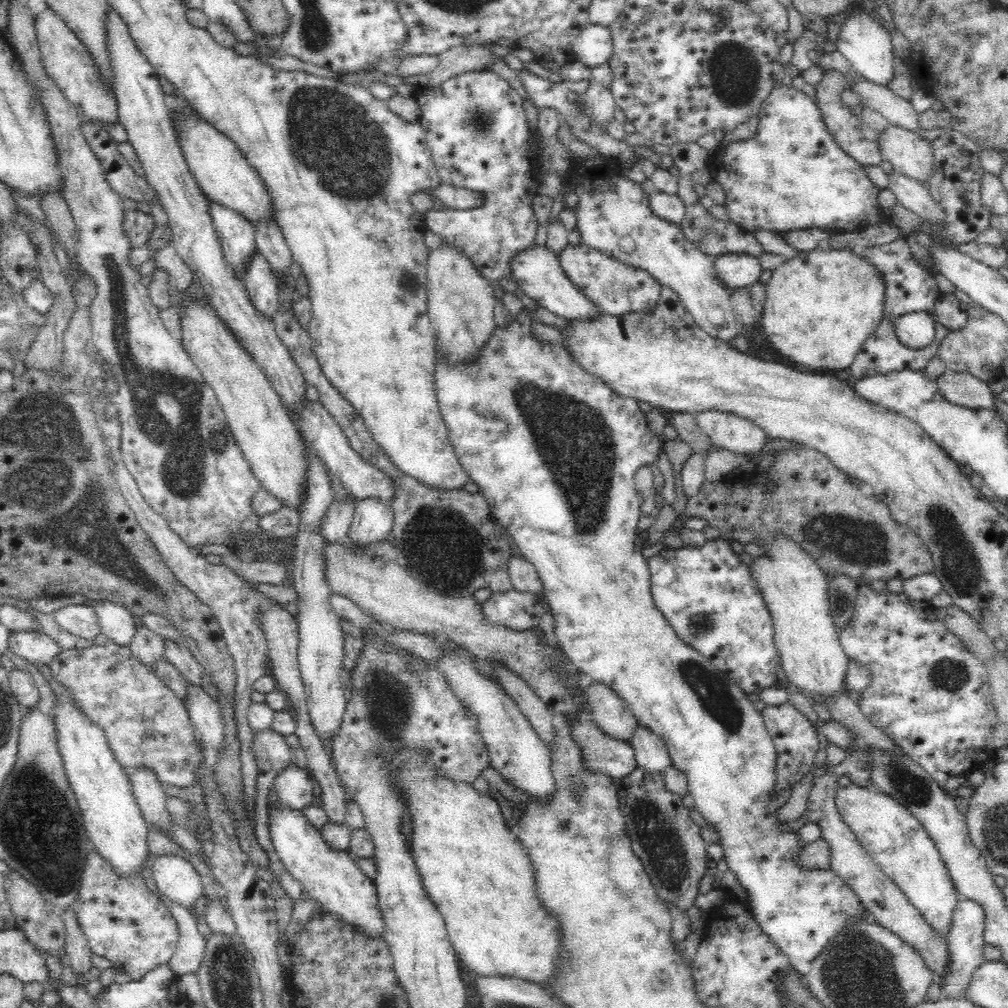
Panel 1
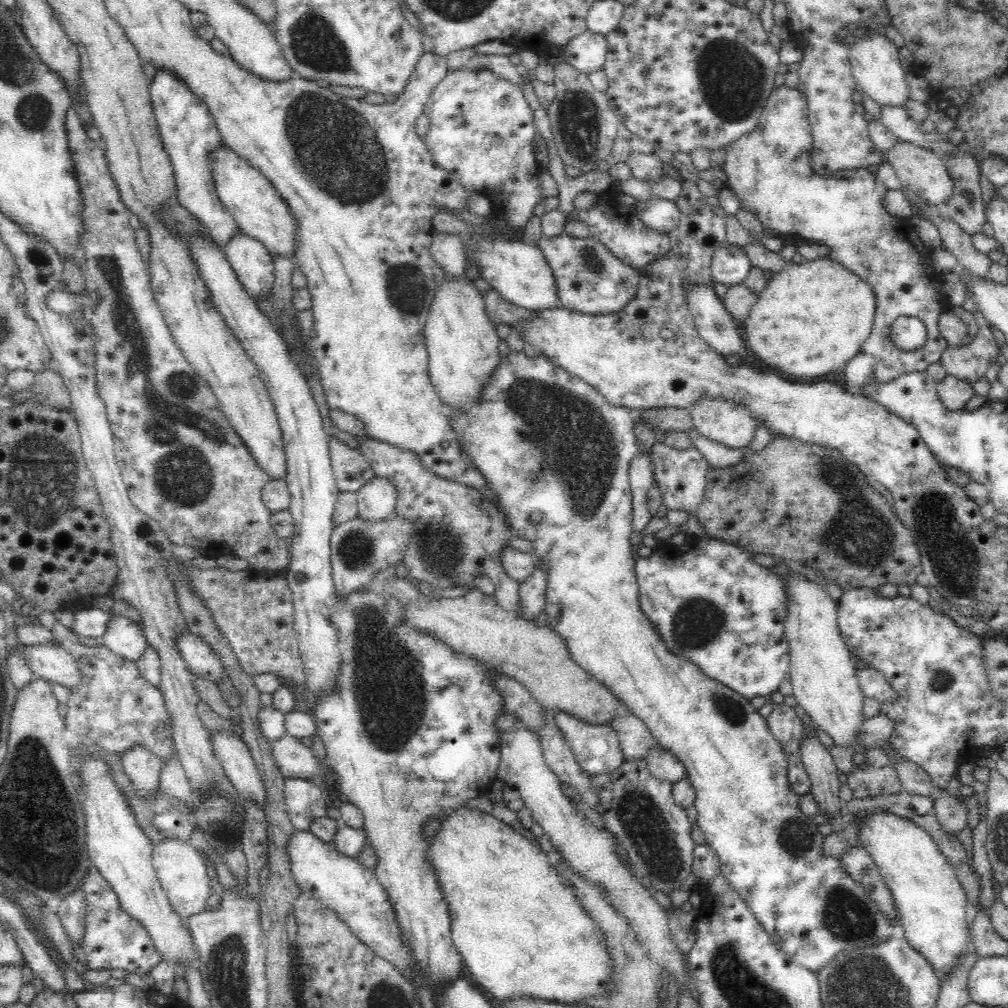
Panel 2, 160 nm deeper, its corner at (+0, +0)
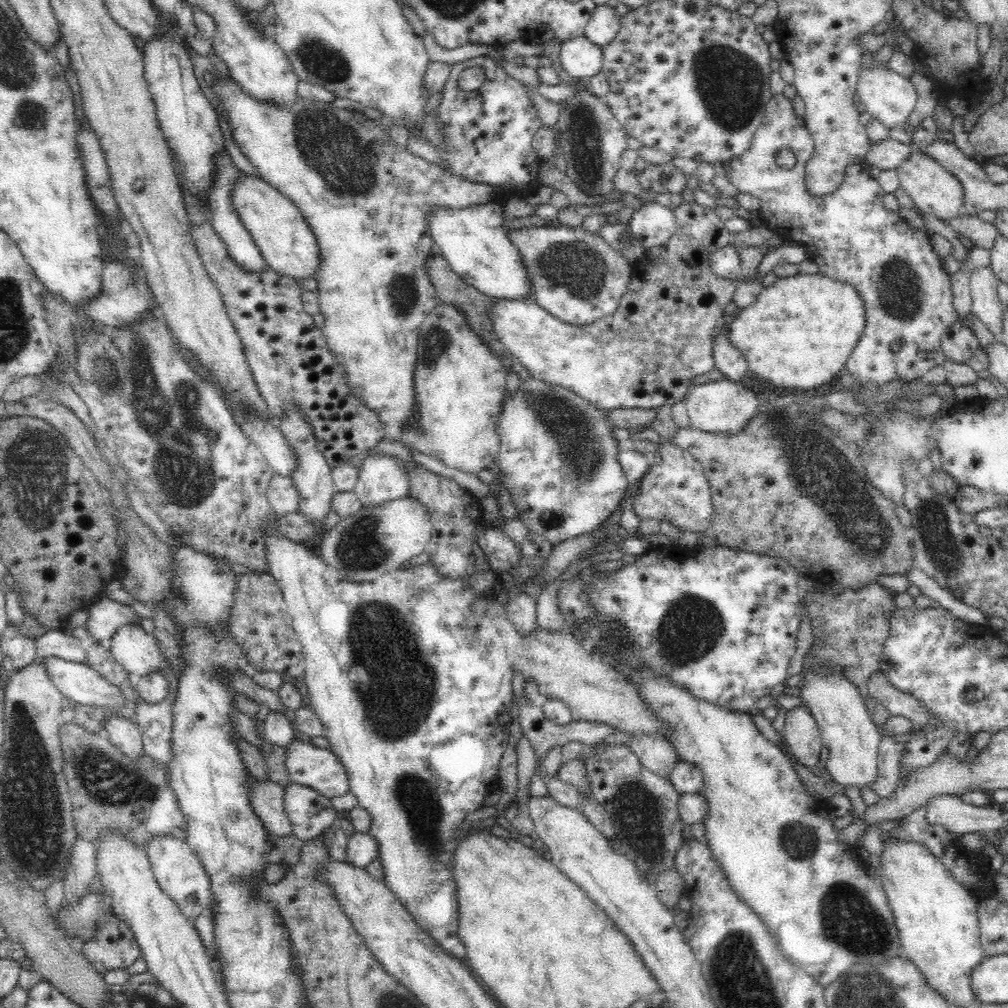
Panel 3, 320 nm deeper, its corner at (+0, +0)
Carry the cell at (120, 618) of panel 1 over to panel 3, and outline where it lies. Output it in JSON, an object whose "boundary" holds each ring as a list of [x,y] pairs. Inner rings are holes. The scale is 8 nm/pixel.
{"boundary":[[[140,624],[122,626],[107,645],[116,663],[133,680],[161,672],[163,668],[158,642],[152,634],[146,634]]]}

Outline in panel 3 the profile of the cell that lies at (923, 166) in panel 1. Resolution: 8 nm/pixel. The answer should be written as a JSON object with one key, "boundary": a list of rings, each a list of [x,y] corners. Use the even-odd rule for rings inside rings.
{"boundary":[[[913,152],[897,170],[901,187],[912,198],[914,205],[926,214],[948,222],[950,219],[961,217],[963,214],[965,193],[963,185],[952,173],[946,171],[936,160],[925,153]]]}

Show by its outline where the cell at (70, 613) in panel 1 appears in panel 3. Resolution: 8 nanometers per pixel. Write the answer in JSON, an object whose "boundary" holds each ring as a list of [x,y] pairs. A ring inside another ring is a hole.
{"boundary":[[[103,592],[101,596],[92,598],[92,606],[88,608],[88,621],[85,627],[96,641],[107,644],[122,626],[139,623],[132,607],[110,599]]]}

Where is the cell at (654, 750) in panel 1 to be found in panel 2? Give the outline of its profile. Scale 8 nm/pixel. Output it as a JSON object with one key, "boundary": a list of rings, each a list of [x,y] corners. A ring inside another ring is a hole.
{"boundary":[[[660,746],[648,753],[645,761],[648,770],[657,779],[674,784],[687,778],[685,766],[678,757]]]}

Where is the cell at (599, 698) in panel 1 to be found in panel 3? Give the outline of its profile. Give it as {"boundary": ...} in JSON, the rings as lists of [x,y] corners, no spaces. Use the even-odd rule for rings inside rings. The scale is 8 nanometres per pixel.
{"boundary":[[[634,735],[627,746],[650,772],[668,781],[675,764],[680,761],[671,742],[658,736]]]}

